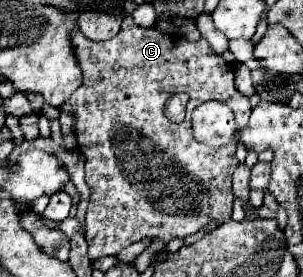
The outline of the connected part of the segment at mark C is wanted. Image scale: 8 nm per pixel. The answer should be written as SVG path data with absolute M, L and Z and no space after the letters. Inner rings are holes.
M131 17L123 21L119 35L103 43L83 37L77 27L71 33L71 47L83 73L83 85L59 109L77 117L75 137L79 153L85 157L85 181L91 189L91 201L85 217L85 239L89 243L91 261L105 255L117 255L121 249L147 237L149 241L159 239L167 245L175 237L185 239L187 235L205 229L211 221L223 225L231 219L235 201L231 177L239 159L235 157L235 149L211 149L195 141L191 133L191 113L205 101L221 101L233 109L235 121L245 127L251 115L251 103L235 89L233 65L217 55L207 41L199 39L201 35L193 19L179 27L179 35L181 37L171 37L155 27L139 27ZM173 93L187 93L191 97L183 123L171 123L163 113L165 101Z

